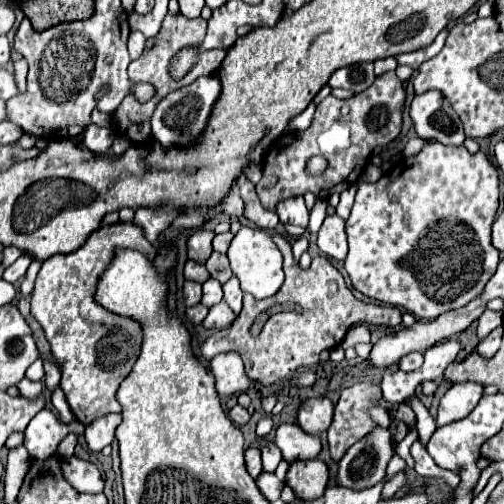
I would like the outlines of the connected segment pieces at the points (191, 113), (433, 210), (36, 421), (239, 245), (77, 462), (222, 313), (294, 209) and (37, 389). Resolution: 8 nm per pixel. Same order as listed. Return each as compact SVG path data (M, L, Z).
M199 77L193 85L177 89L171 93L167 99L163 99L151 119L151 129L155 139L159 141L161 147L187 147L195 145L195 141L201 137L203 129L207 127L209 115L213 111L215 101L221 95L221 81L217 77Z
M429 141L421 153L401 159L377 183L359 183L355 205L347 219L349 253L345 271L351 285L369 299L403 307L403 311L425 321L465 307L497 271L499 251L491 245L491 225L497 207L499 171L483 151L469 153L463 145Z
M45 409L43 413L37 413L27 431L25 431L25 447L33 459L47 459L51 457L59 443L69 435L69 425L59 421L55 413Z
M241 227L239 233L231 241L227 255L231 261L233 275L241 281L241 289L245 293L255 295L257 299L265 299L265 297L275 295L281 289L283 279L285 279L283 257L281 257L281 251L277 249L277 245L273 243L273 239L267 231L257 229L257 227Z
M79 457L61 459L61 471L63 471L63 477L79 493L101 493L103 491L103 477L99 469L89 461L83 461Z
M221 301L221 303L217 303L217 305L213 305L209 309L209 315L205 317L203 327L207 327L207 329L223 329L223 327L229 327L235 321L235 317L237 315L231 311L231 307L225 301Z
M301 195L279 201L275 207L275 213L279 215L281 223L291 223L291 225L301 225L301 227L307 227L309 223L309 211Z
M21 379L21 383L17 385L17 389L19 389L19 393L21 393L23 397L35 399L35 397L43 391L43 385L41 385L41 383L33 383L33 381L29 381L29 379Z

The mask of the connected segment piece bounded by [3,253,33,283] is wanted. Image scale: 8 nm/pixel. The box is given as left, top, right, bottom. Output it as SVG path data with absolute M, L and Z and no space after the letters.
M23 253L13 265L9 265L9 267L5 269L3 279L9 281L9 283L17 283L17 281L27 273L27 267L31 265L31 261L33 261L33 257L31 257L29 253Z

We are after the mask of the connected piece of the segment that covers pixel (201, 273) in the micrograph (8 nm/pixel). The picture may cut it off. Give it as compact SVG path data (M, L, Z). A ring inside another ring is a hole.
M187 261L185 265L185 279L191 279L191 281L197 281L197 283L205 283L209 279L209 271L205 265L201 263L195 263L195 261Z

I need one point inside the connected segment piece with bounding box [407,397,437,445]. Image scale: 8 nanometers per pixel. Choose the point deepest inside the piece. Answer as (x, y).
(426, 426)

